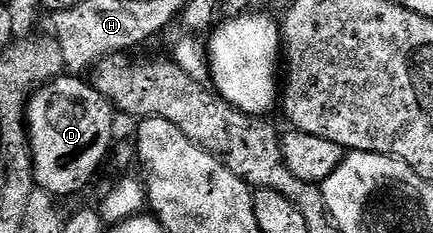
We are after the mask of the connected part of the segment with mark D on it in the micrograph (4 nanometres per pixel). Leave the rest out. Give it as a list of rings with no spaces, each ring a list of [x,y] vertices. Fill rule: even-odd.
[[[58,77],[44,87],[38,87],[29,97],[27,122],[29,124],[29,149],[33,154],[33,181],[40,190],[54,197],[73,195],[89,183],[89,178],[101,167],[105,158],[110,158],[113,139],[113,115],[115,108],[107,97],[97,92],[96,87],[85,83],[84,78]]]

